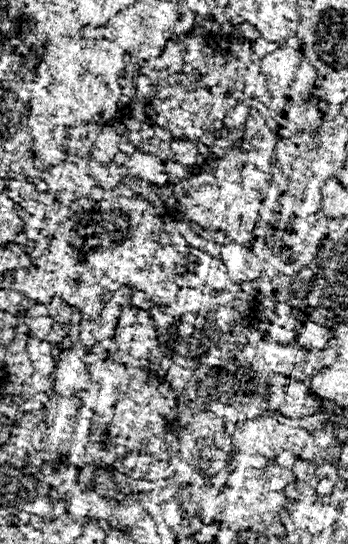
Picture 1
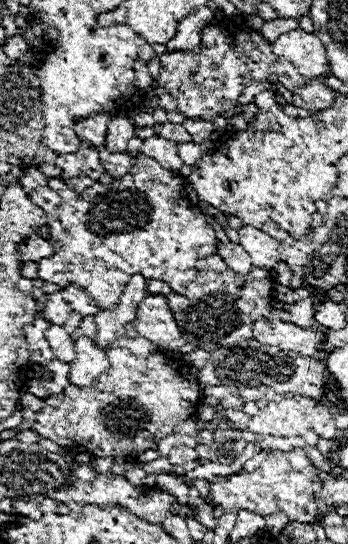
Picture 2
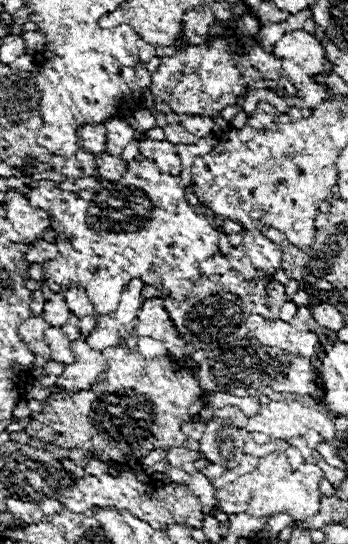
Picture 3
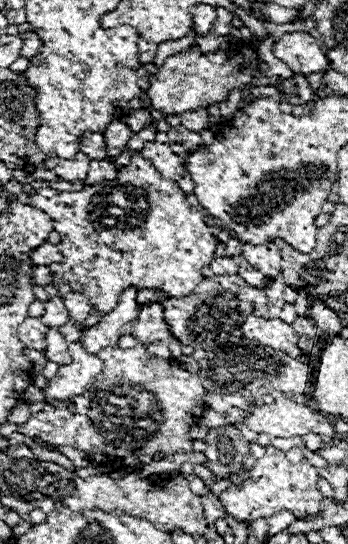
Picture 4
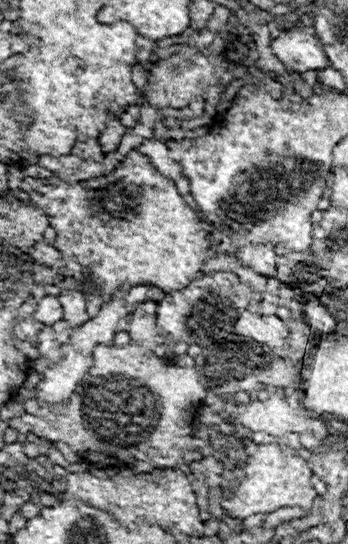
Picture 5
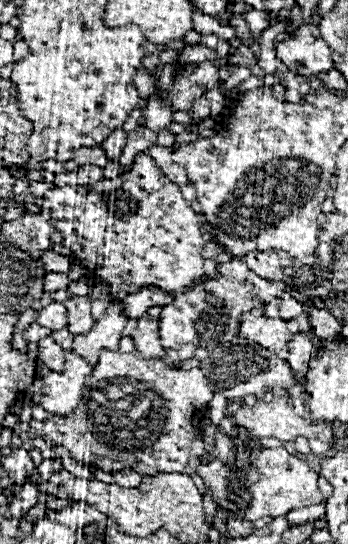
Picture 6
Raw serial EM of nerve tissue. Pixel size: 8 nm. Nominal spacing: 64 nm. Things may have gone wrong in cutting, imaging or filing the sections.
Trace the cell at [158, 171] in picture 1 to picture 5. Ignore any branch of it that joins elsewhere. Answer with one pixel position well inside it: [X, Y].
[156, 150]

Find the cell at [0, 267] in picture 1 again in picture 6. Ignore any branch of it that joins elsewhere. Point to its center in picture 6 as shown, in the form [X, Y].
[53, 263]

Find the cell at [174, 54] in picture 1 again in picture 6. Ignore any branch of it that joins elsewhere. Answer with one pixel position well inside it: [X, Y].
[209, 2]

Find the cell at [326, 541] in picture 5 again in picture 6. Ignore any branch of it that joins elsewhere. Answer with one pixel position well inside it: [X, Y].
[320, 537]

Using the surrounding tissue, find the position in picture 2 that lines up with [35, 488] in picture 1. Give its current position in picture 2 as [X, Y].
[59, 474]

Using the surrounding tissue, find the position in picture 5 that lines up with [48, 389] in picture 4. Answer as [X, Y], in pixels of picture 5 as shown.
[42, 385]

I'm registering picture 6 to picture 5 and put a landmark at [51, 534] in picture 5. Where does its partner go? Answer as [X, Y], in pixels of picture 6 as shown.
[58, 538]

